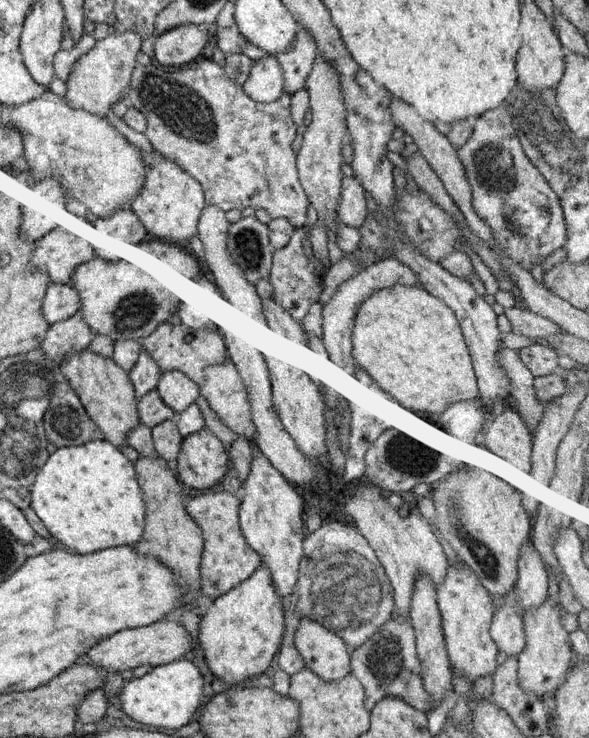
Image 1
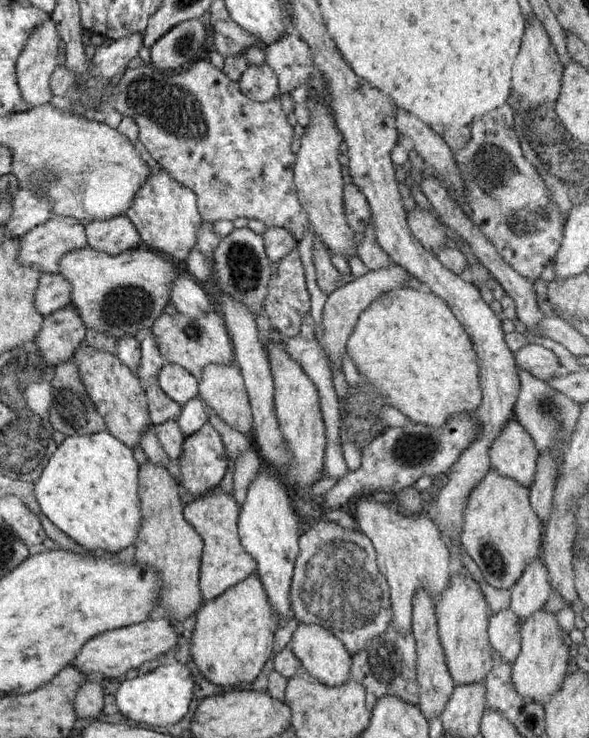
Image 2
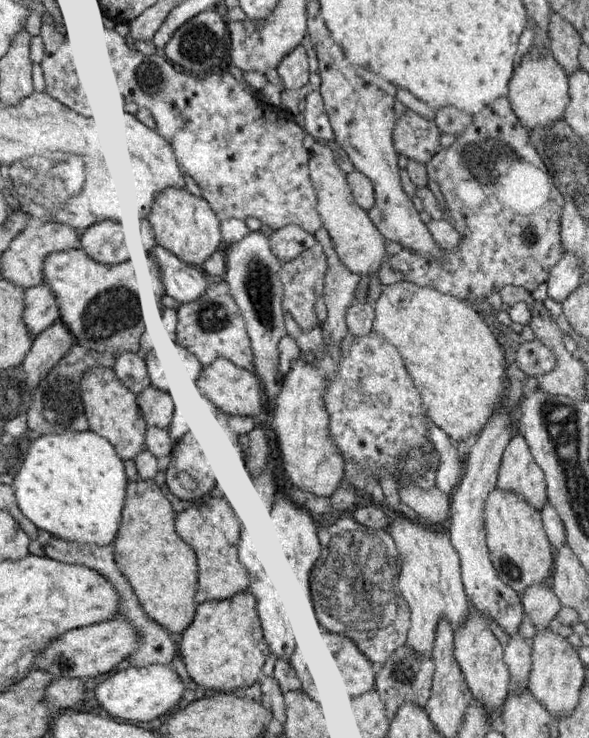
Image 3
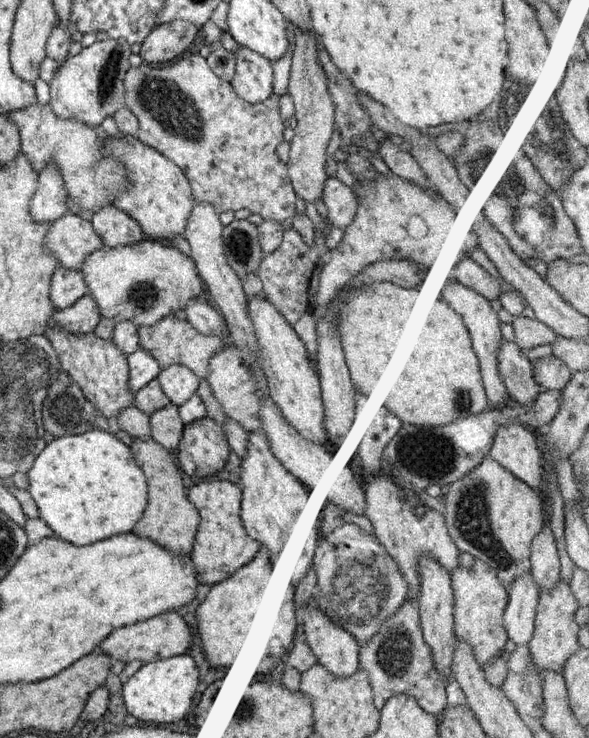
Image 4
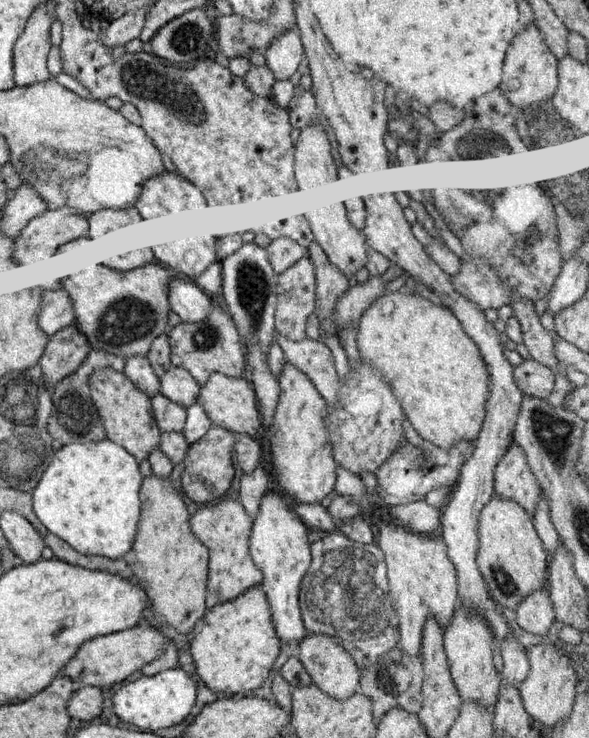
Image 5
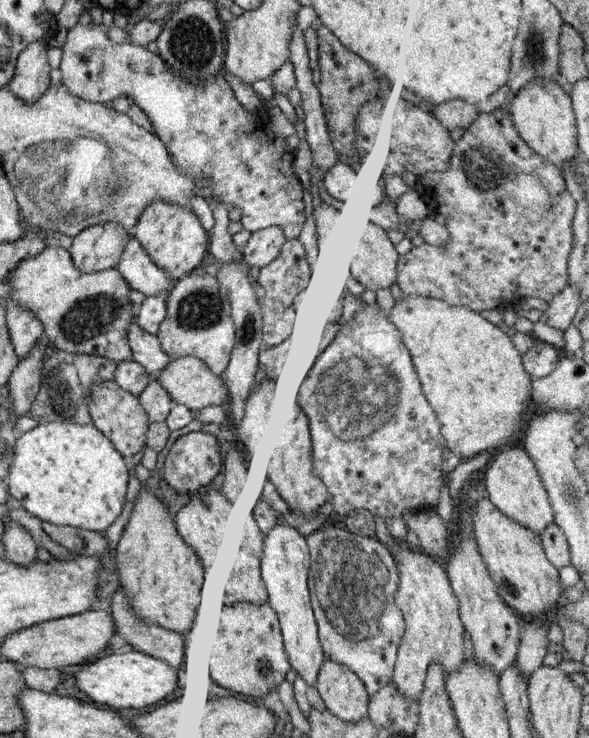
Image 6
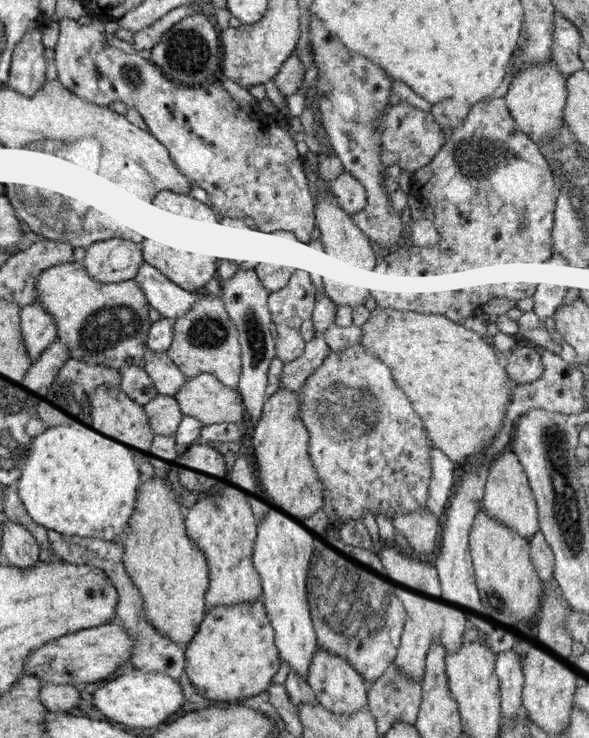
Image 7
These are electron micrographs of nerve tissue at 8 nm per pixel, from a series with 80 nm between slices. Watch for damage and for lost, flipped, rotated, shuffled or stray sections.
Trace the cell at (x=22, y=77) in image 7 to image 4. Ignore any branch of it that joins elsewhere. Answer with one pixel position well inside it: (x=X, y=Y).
(x=36, y=19)

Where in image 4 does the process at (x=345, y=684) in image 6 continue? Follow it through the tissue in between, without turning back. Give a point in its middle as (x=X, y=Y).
(x=336, y=650)

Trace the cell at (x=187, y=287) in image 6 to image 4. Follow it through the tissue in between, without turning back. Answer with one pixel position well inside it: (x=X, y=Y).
(x=173, y=342)

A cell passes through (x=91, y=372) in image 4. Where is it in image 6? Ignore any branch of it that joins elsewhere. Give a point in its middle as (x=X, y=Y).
(x=119, y=414)

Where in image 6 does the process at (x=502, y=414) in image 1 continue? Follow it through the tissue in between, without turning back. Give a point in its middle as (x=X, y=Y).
(x=513, y=483)

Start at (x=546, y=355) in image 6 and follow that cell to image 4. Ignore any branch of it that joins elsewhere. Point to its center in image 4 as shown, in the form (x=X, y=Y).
(x=551, y=373)

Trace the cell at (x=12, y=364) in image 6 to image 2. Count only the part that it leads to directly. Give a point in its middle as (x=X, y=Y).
(x=9, y=288)

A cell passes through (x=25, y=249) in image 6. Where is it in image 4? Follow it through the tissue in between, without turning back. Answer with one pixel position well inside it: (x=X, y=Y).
(x=73, y=238)

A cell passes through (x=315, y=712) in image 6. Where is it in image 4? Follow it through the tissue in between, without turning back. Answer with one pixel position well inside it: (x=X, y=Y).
(x=344, y=712)

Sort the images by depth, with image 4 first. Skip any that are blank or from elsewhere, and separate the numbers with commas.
4, 1, 2, 5, 3, 7, 6

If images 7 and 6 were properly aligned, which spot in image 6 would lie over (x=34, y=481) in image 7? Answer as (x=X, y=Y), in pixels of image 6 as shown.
(x=30, y=476)

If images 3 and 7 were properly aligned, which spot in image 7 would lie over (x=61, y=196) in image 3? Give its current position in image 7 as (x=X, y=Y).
(x=66, y=211)

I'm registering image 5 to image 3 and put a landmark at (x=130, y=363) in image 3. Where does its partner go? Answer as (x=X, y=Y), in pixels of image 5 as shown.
(x=142, y=372)

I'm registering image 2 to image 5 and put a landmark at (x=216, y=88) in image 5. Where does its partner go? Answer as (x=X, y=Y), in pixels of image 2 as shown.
(x=212, y=94)

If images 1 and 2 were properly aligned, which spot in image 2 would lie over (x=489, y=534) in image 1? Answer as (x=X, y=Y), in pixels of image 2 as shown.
(x=495, y=528)

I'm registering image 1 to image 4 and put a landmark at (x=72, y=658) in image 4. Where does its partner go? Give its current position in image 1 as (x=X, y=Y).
(x=73, y=664)

